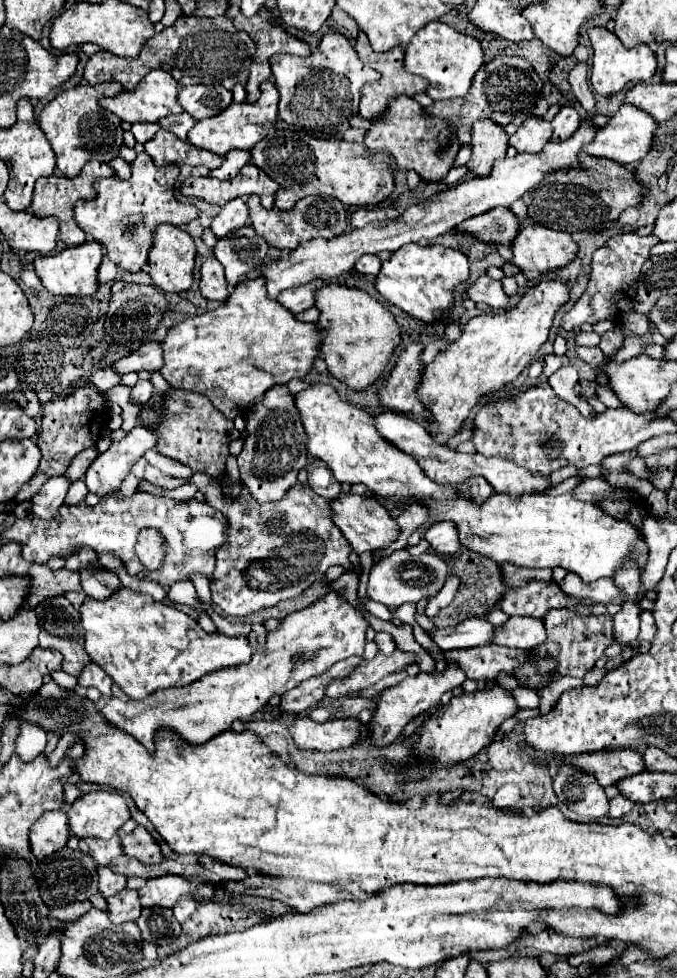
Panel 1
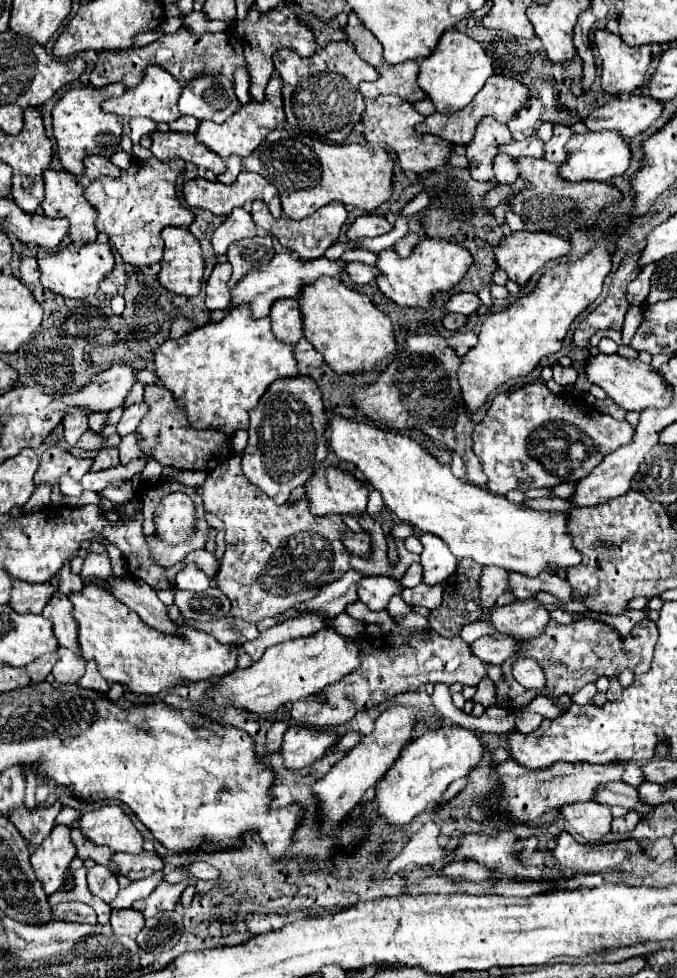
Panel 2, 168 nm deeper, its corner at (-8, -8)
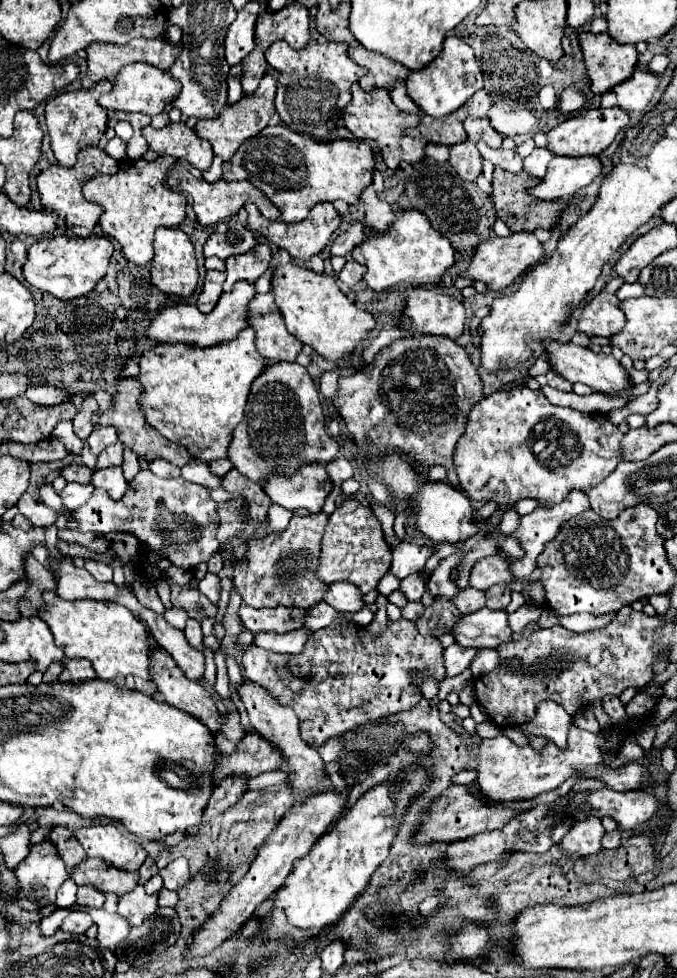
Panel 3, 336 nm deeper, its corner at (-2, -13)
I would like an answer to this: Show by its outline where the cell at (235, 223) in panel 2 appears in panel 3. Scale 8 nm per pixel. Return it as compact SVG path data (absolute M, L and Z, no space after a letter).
M235 218L219 222L217 230L209 236L205 242L205 256L217 256L221 260L235 256L235 254L245 254L257 244L255 234Z

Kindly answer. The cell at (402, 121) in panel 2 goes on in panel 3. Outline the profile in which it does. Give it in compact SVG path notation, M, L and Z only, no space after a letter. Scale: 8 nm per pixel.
M353 84L351 88L351 102L349 102L349 108L345 108L343 112L343 120L345 120L345 126L347 130L351 130L351 133L355 138L361 138L361 140L367 140L371 142L373 146L377 146L383 154L383 160L385 164L391 168L391 170L397 170L401 166L401 162L407 162L407 164L417 164L425 158L425 148L427 148L427 142L425 140L415 140L411 136L405 134L407 128L415 128L419 124L419 116L417 114L405 114L401 112L393 102L391 102L391 96L389 92L375 92L375 94L367 94L359 88L359 84Z

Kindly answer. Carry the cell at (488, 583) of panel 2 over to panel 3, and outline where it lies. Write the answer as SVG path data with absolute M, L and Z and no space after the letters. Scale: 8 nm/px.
M467 586L467 588L463 588L463 590L453 598L453 602L457 604L457 608L459 608L461 614L475 612L475 610L479 610L479 608L485 606L485 592L483 592L483 590L477 590L477 588L473 588L473 586Z

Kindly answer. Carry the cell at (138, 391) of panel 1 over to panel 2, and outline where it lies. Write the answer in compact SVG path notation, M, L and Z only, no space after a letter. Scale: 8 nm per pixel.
M137 403L137 405L131 405L129 409L125 409L121 421L117 423L117 435L125 437L125 435L133 433L145 413L147 413L147 405L145 403Z

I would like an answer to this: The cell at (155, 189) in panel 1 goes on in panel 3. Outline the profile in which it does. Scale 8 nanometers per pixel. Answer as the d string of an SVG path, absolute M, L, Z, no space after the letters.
M157 156L155 160L123 160L117 174L97 174L83 186L85 198L103 206L103 214L99 218L103 234L115 240L121 246L123 256L137 266L153 260L153 234L157 228L175 228L185 220L187 200L165 184L175 162L177 160L171 156Z

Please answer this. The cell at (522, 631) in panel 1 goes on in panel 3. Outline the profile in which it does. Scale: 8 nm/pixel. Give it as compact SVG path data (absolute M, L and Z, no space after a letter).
M451 644L449 648L445 648L445 668L447 668L447 676L457 676L463 670L469 668L469 664L473 662L473 658L477 656L477 648L463 648L457 644Z

